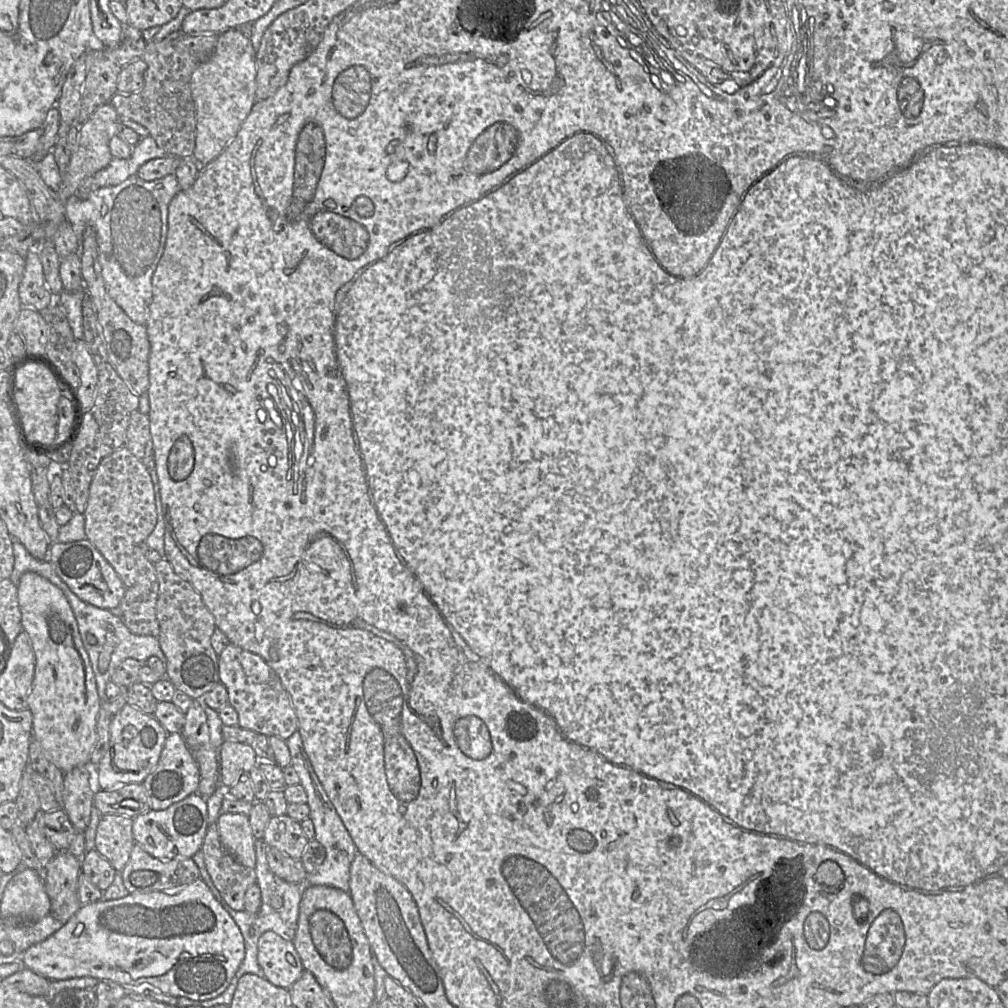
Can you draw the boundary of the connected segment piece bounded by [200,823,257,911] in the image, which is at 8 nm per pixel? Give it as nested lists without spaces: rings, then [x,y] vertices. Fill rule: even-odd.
[[[209,823],[200,853],[224,902],[236,911],[245,911],[245,893],[250,886],[257,884],[255,870],[239,864],[223,848],[213,823]]]

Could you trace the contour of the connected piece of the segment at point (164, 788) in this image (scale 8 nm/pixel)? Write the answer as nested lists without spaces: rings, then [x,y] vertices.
[[[180,733],[169,734],[157,765],[142,783],[149,799],[150,809],[153,811],[167,809],[171,805],[197,793],[199,783],[199,767],[182,736]]]

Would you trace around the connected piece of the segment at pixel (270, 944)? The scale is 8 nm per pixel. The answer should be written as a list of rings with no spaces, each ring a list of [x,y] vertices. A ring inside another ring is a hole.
[[[272,931],[263,933],[259,938],[257,961],[265,979],[286,989],[289,989],[304,971],[293,942]]]

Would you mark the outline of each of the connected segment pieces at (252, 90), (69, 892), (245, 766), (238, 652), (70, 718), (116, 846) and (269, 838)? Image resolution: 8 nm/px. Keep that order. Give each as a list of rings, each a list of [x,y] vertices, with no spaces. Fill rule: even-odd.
[[[237,28],[220,34],[212,55],[194,70],[190,80],[196,113],[196,139],[192,158],[197,163],[212,162],[236,136],[257,101],[256,72],[256,50],[250,37]]]
[[[57,852],[43,868],[45,890],[50,898],[50,914],[65,924],[82,907],[77,894],[82,873],[80,858],[67,852]]]
[[[224,740],[217,751],[221,788],[232,788],[260,762],[251,745]]]
[[[229,644],[218,656],[220,682],[228,691],[229,704],[238,714],[239,727],[252,730],[257,734],[277,736],[284,740],[298,731],[298,718],[290,696],[277,674],[262,657],[233,644]]]
[[[35,572],[22,574],[17,589],[22,628],[31,639],[36,660],[27,698],[27,709],[33,714],[33,737],[65,774],[90,765],[102,701],[76,617],[64,593]]]
[[[101,815],[95,833],[95,850],[117,872],[129,861],[135,841],[132,833],[133,818],[120,815]]]
[[[284,814],[271,816],[262,842],[267,847],[274,847],[294,859],[300,859],[309,840],[300,822]]]

